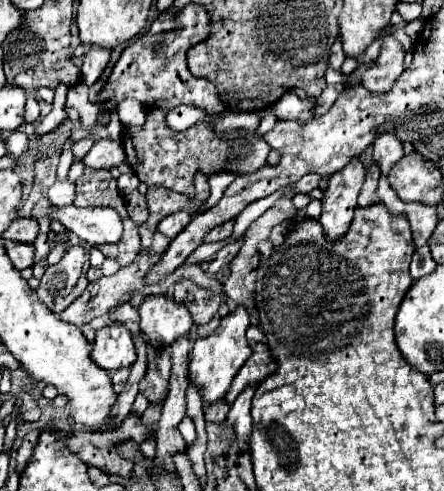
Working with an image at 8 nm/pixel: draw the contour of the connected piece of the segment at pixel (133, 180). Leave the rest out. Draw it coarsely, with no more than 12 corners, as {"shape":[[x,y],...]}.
{"shape":[[120,175],[118,189],[130,195],[140,183],[136,175]]}

